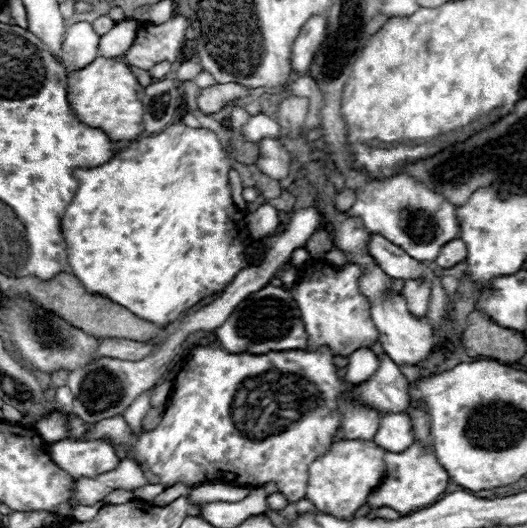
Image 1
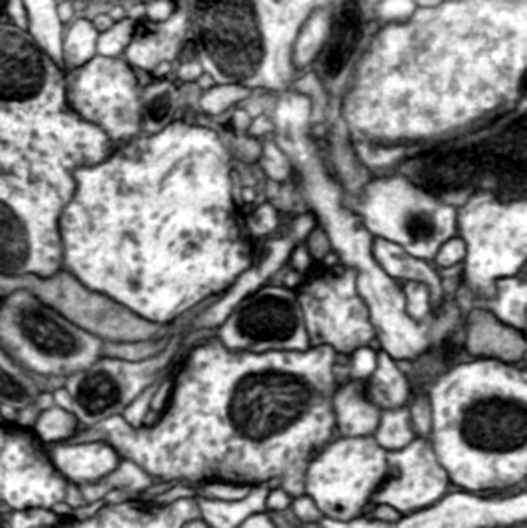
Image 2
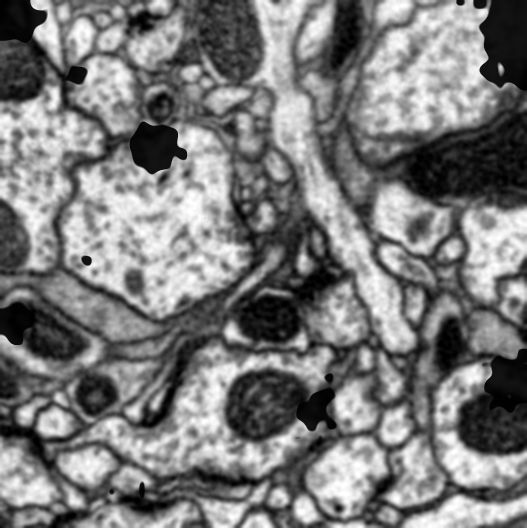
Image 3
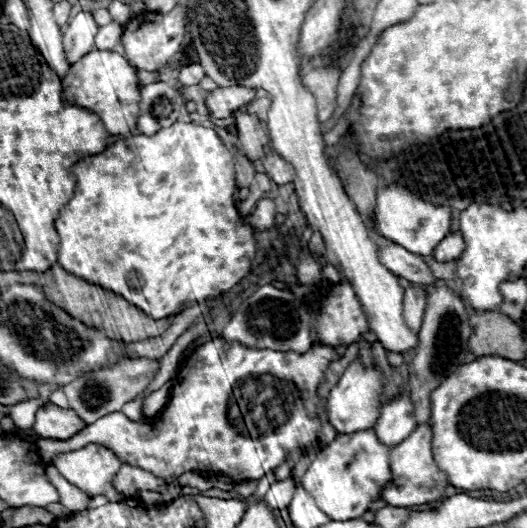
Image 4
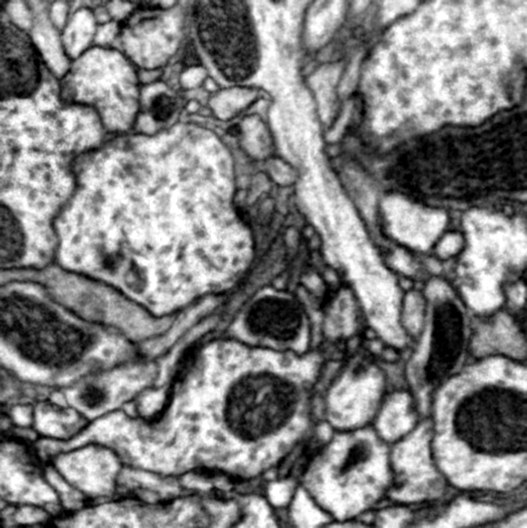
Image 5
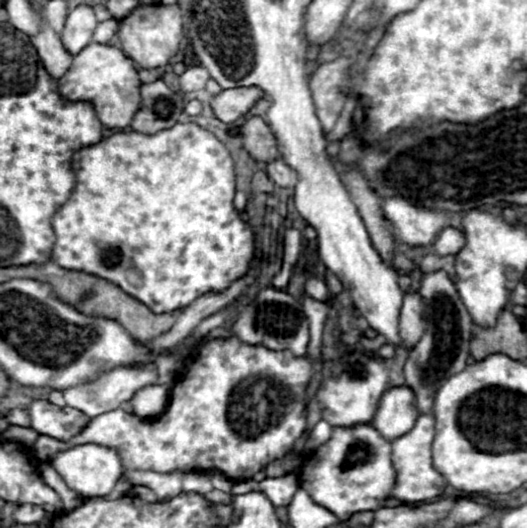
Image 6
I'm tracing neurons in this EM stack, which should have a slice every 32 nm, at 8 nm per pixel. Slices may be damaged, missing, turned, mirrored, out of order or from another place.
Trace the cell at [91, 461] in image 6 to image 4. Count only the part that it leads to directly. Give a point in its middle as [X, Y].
[91, 469]

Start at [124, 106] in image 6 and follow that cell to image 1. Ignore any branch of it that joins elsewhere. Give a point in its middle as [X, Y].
[106, 95]

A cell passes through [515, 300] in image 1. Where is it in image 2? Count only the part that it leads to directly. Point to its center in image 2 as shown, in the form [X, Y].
[514, 293]

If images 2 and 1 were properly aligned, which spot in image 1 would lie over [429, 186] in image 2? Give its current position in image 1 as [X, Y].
[429, 186]

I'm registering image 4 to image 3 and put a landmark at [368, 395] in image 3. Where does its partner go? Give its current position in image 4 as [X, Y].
[368, 395]

